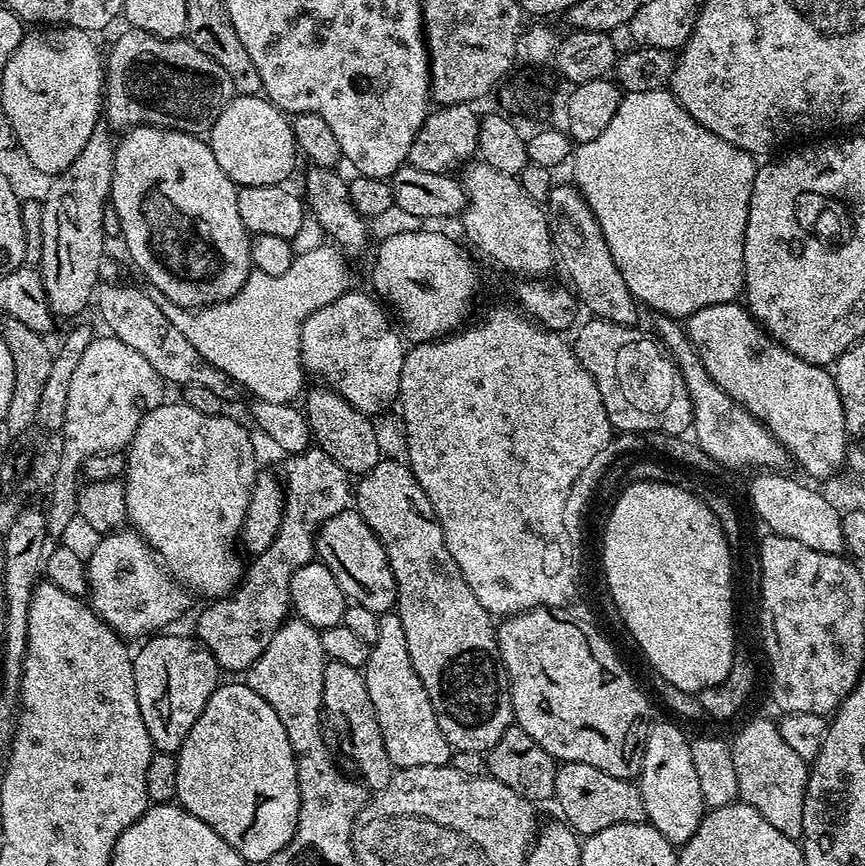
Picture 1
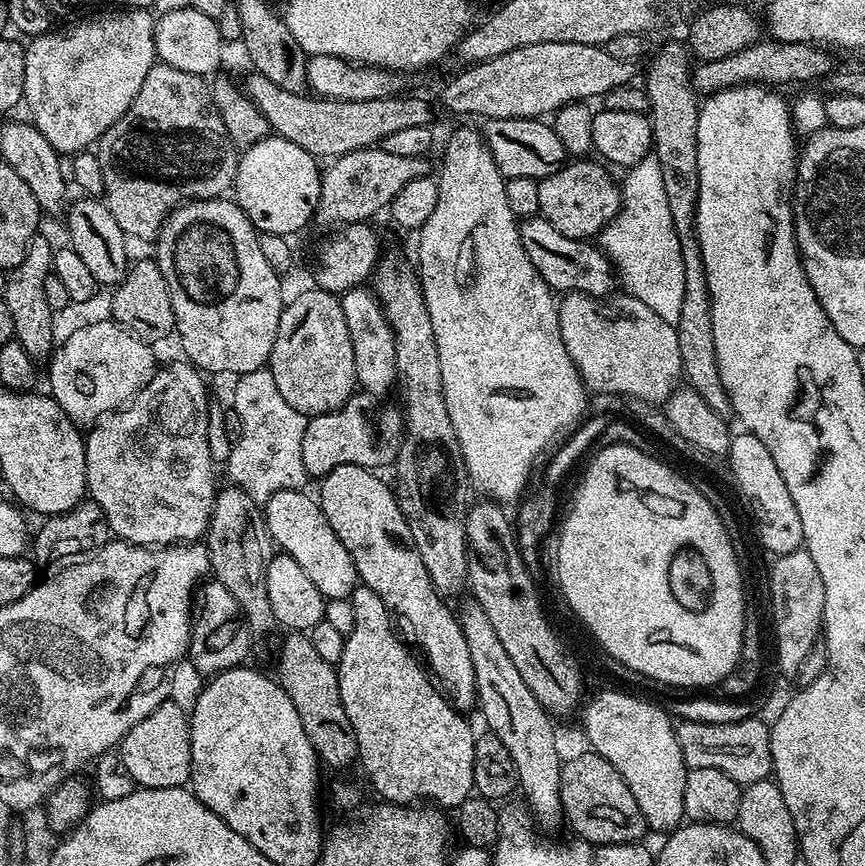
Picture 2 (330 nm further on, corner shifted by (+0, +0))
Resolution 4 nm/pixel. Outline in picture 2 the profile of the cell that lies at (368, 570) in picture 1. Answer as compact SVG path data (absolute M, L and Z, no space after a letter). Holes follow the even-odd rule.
M291 488L274 494L262 505L264 525L272 535L273 545L283 555L294 558L302 571L318 586L321 594L330 600L347 600L358 587L358 577L354 558L350 558L350 550L342 546L338 534L326 522L326 514L322 514L319 503L307 496L307 491Z

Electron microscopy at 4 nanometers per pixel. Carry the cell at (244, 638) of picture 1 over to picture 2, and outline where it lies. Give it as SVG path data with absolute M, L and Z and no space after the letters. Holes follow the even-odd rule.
M357 391L338 410L327 412L321 416L311 417L305 426L305 437L302 439L302 461L309 477L322 478L330 470L338 466L362 466L373 470L381 470L395 465L396 455L400 453L400 443L404 441L404 418L399 407L380 408L381 401L367 392Z

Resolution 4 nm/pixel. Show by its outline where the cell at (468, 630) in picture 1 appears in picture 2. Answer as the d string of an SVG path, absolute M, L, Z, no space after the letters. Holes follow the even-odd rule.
M338 466L330 470L319 481L320 496L318 503L322 514L326 514L326 522L338 534L342 546L350 550L350 558L354 558L354 566L359 583L363 587L374 590L378 598L392 615L392 622L399 632L401 640L412 649L413 653L426 665L435 685L444 693L444 697L459 712L468 714L477 707L476 679L474 678L474 662L470 662L470 650L466 646L464 627L460 625L457 613L448 609L449 601L440 595L434 586L430 574L426 574L426 566L422 566L422 558L412 544L412 535L408 529L406 518L402 514L400 504L396 500L395 491L384 480L379 480L377 473L371 468L362 466Z

